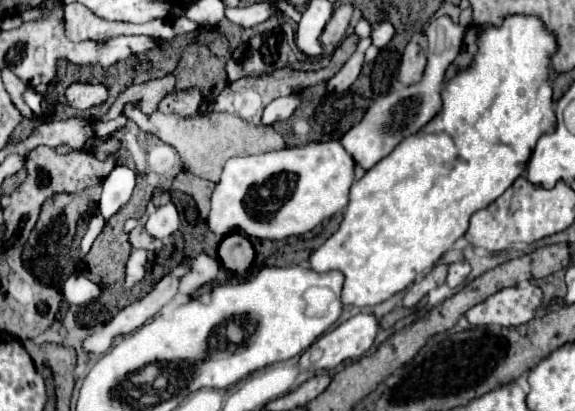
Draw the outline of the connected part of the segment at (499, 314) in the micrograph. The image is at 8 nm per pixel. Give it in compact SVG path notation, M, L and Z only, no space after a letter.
M518 284L512 288L504 288L484 300L482 304L476 304L466 312L466 318L474 326L486 326L486 324L496 324L496 326L518 326L536 316L536 308L542 304L542 290L534 284Z

